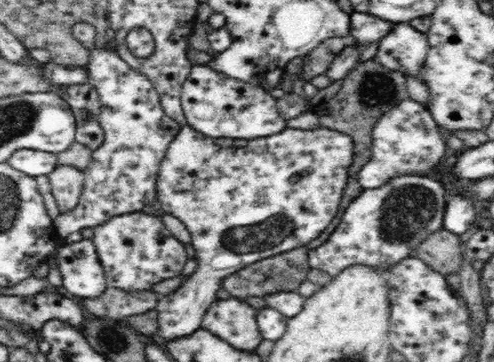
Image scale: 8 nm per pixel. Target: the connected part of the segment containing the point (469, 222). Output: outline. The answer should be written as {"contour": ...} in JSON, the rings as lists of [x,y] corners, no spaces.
{"contour":[[[455,195],[446,199],[443,219],[445,230],[461,235],[477,224],[473,202],[465,195]]]}

